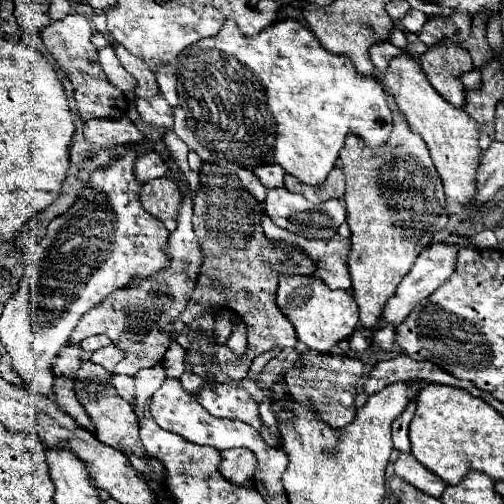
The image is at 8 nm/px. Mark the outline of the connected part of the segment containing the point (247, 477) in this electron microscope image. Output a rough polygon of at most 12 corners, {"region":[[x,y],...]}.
{"region":[[225,449],[221,475],[235,485],[251,487],[253,453]]}

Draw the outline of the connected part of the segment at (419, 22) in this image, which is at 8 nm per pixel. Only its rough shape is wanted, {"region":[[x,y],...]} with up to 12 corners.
{"region":[[409,11],[397,21],[405,33],[419,33],[427,17]]}

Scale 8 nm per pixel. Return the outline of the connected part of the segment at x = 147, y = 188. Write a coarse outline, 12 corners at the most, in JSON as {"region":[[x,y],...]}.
{"region":[[159,177],[143,185],[141,207],[169,231],[181,191]]}

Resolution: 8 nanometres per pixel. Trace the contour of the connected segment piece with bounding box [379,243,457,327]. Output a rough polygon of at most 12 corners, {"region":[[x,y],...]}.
{"region":[[457,247],[419,253],[379,325],[397,325],[449,279]]}

